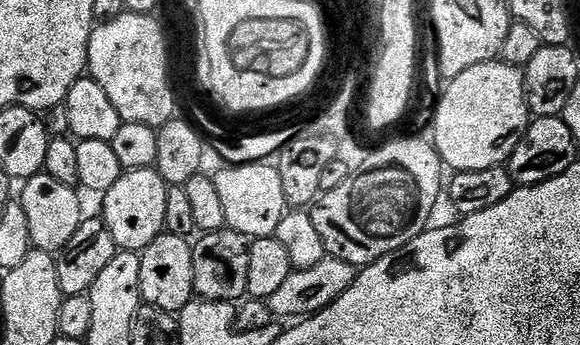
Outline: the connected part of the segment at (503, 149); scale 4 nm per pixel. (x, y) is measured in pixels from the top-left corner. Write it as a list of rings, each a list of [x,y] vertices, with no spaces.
[[[499,60],[483,62],[474,64],[474,68],[466,68],[462,76],[451,79],[445,86],[448,87],[436,106],[436,119],[432,122],[430,135],[441,162],[452,172],[478,172],[482,168],[504,166],[514,148],[518,148],[530,121],[528,101],[524,95],[523,69]]]

